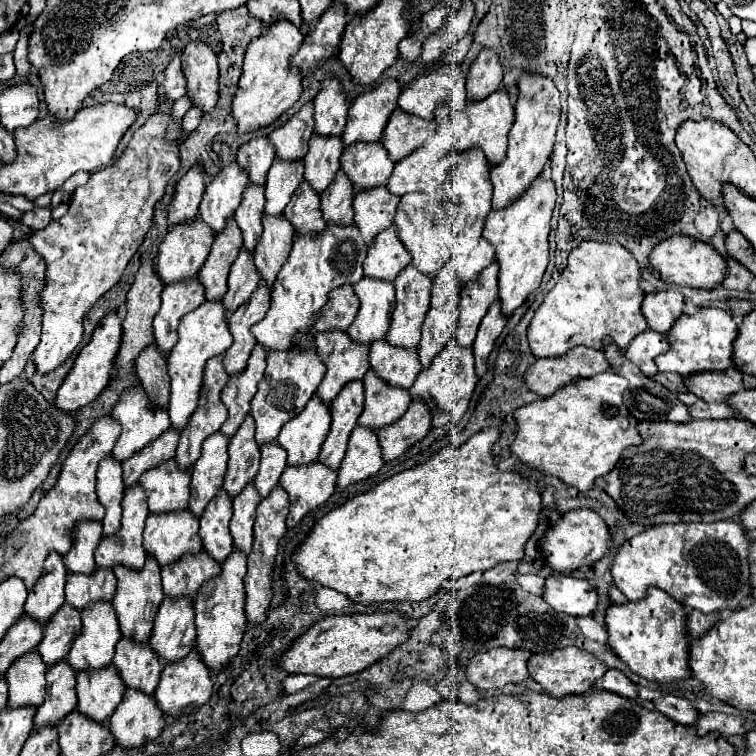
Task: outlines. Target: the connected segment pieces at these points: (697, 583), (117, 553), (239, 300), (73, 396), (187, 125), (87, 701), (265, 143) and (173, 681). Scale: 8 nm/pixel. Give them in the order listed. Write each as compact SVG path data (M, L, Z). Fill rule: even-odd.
M734 520L726 522L712 522L712 524L696 524L696 522L678 522L678 524L656 524L630 540L626 540L612 560L612 580L618 590L628 600L642 600L646 596L648 586L656 586L670 594L686 608L696 608L702 612L718 612L718 610L738 610L752 602L752 588L750 588L750 572L748 572L748 548L750 540L742 524Z
M136 484L136 488L126 488L122 502L122 526L116 536L106 536L100 540L96 548L96 566L114 568L124 564L128 568L144 566L144 548L142 548L142 532L144 520L150 514L148 504L144 504L144 488Z
M244 246L238 254L238 258L234 260L232 268L230 268L230 276L228 276L228 292L224 294L222 302L226 306L226 314L234 312L240 304L248 302L252 292L256 290L260 282L260 274L256 272L254 266L254 256L252 252L248 252Z
M110 312L106 314L94 334L92 334L92 340L88 346L82 348L82 352L78 354L72 370L68 372L68 376L64 378L60 390L58 390L58 396L56 396L56 406L64 412L74 412L74 410L80 410L82 406L90 404L96 400L96 396L108 386L110 382L110 376L112 376L112 368L114 368L114 358L118 354L118 348L120 348L120 342L122 342L122 320L118 316L118 312Z
M192 106L192 108L184 114L184 118L182 118L182 128L184 128L184 134L190 134L190 132L192 132L192 130L200 124L202 114L204 114L204 112L200 112L200 108L196 108L196 106Z
M104 668L104 672L80 672L78 684L78 710L96 722L106 722L122 700L124 684L116 676L116 668Z
M266 136L252 138L238 150L238 164L248 170L250 182L264 184L264 176L268 174L268 168L272 166L276 158L276 150L272 148L270 140Z
M196 646L192 648L192 652L188 656L184 656L184 660L180 660L180 664L166 664L160 676L160 684L154 692L156 700L158 700L158 708L164 714L170 716L180 716L180 714L188 714L194 708L206 704L210 700L212 694L212 674L208 672L208 666L200 660L200 654L196 652Z

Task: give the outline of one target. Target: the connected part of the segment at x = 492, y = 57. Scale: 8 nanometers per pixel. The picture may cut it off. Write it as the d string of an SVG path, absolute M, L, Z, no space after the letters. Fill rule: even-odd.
M484 48L470 64L470 72L466 76L468 100L482 100L488 94L496 92L502 84L502 66L498 62L496 52Z

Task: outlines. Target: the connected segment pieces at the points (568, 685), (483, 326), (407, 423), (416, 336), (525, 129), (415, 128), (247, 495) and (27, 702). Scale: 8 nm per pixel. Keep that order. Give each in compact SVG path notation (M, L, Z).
M576 646L570 648L560 648L560 650L552 650L552 652L540 652L540 654L532 654L528 660L528 672L530 678L534 678L544 692L548 692L550 696L562 698L562 696L570 696L570 694L584 694L592 690L592 684L604 676L608 668L590 652L584 652Z
M496 300L486 316L482 318L480 322L480 328L478 328L478 336L474 340L474 356L476 356L476 374L478 376L484 376L486 370L488 370L488 354L492 352L494 348L494 342L498 338L498 334L502 332L502 328L506 326L506 318L500 310L500 300Z
M412 400L408 412L396 420L396 424L378 430L382 458L386 462L402 456L412 444L422 440L432 430L432 418L428 416L428 406L424 400Z
M404 268L394 280L396 310L392 312L388 328L388 344L402 348L416 348L420 342L420 328L430 308L432 278L418 268Z
M524 72L518 80L518 100L516 100L516 120L512 124L510 136L508 136L508 152L506 158L492 166L490 180L494 186L492 196L492 208L504 208L516 198L524 194L524 190L530 186L530 182L542 172L546 160L552 154L552 138L556 134L560 120L560 92L556 90L554 82L546 76L540 76L536 72Z
M392 112L382 134L382 144L390 154L390 160L400 160L412 150L424 144L428 132L436 130L434 120L420 120L418 116L408 116L408 112Z
M254 484L244 486L238 498L234 498L234 516L230 522L230 532L234 538L234 548L244 550L246 554L252 550L252 526L256 518L256 506L260 504L260 494Z
M28 652L28 656L20 656L20 660L16 660L16 664L12 664L12 668L8 668L8 706L18 708L18 706L40 706L44 702L44 694L46 694L46 664L44 660L40 660L40 652Z

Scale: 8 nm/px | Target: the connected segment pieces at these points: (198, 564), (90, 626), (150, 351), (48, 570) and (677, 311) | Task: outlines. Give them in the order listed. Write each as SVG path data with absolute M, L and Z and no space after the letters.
M200 552L200 556L184 556L180 564L172 564L172 568L162 568L162 584L164 594L170 598L178 596L196 596L198 588L218 576L220 564L208 556L208 552Z
M92 604L92 608L84 608L80 614L82 632L68 652L68 664L76 672L100 670L112 664L116 642L122 638L116 612L112 612L112 604Z
M152 342L136 360L136 370L142 386L150 394L152 402L156 406L168 404L170 396L170 376L166 368L164 354L156 348L156 342Z
M48 556L44 560L44 572L36 582L36 588L28 592L28 600L24 604L26 614L36 618L38 622L46 624L52 614L64 604L64 582L66 582L66 568L62 556Z
M676 288L668 290L656 290L644 294L642 300L642 314L648 322L650 330L656 330L660 334L666 334L676 318L680 318L684 308L682 294Z

